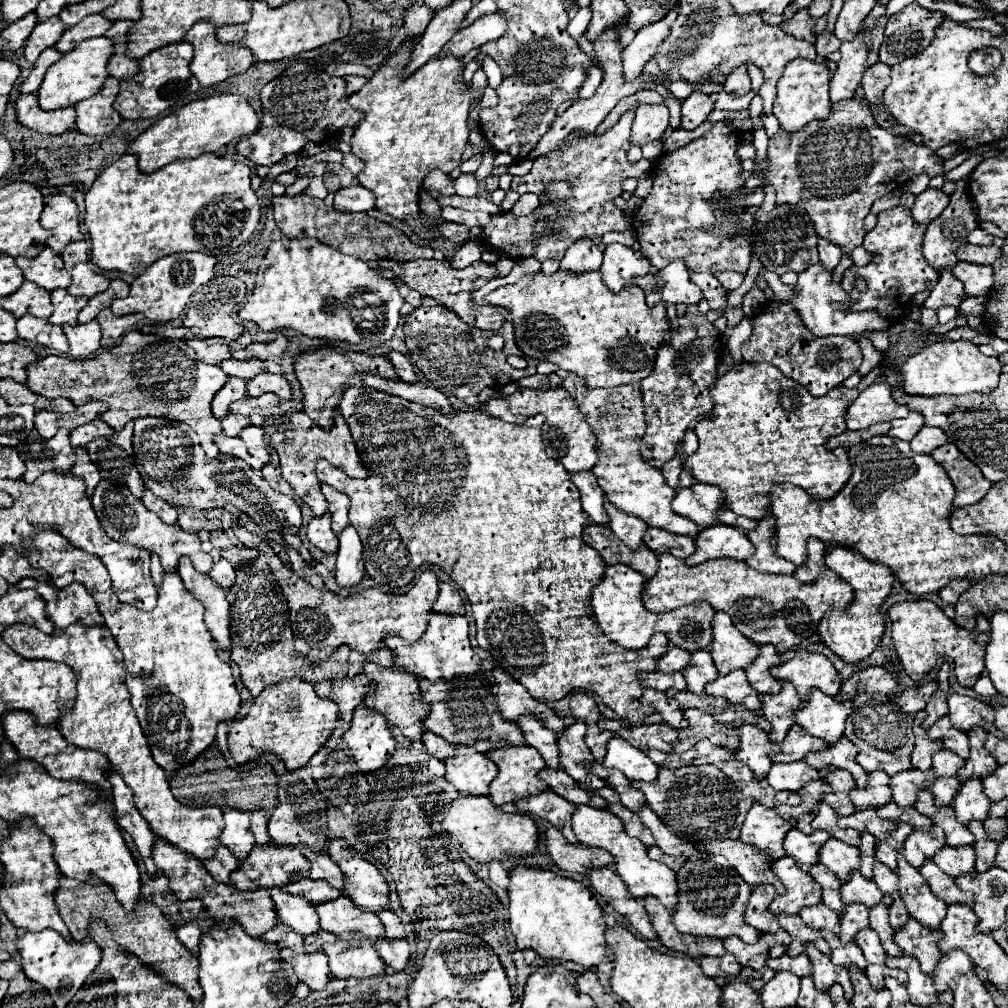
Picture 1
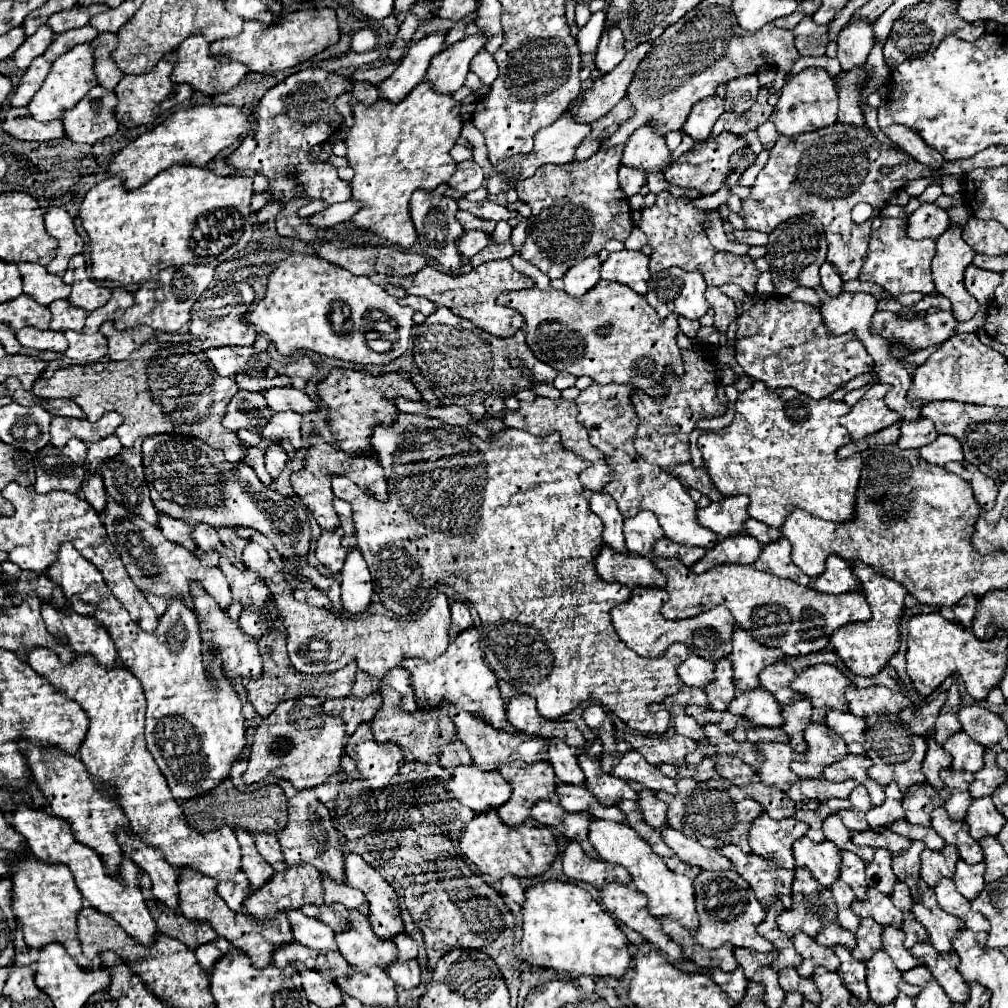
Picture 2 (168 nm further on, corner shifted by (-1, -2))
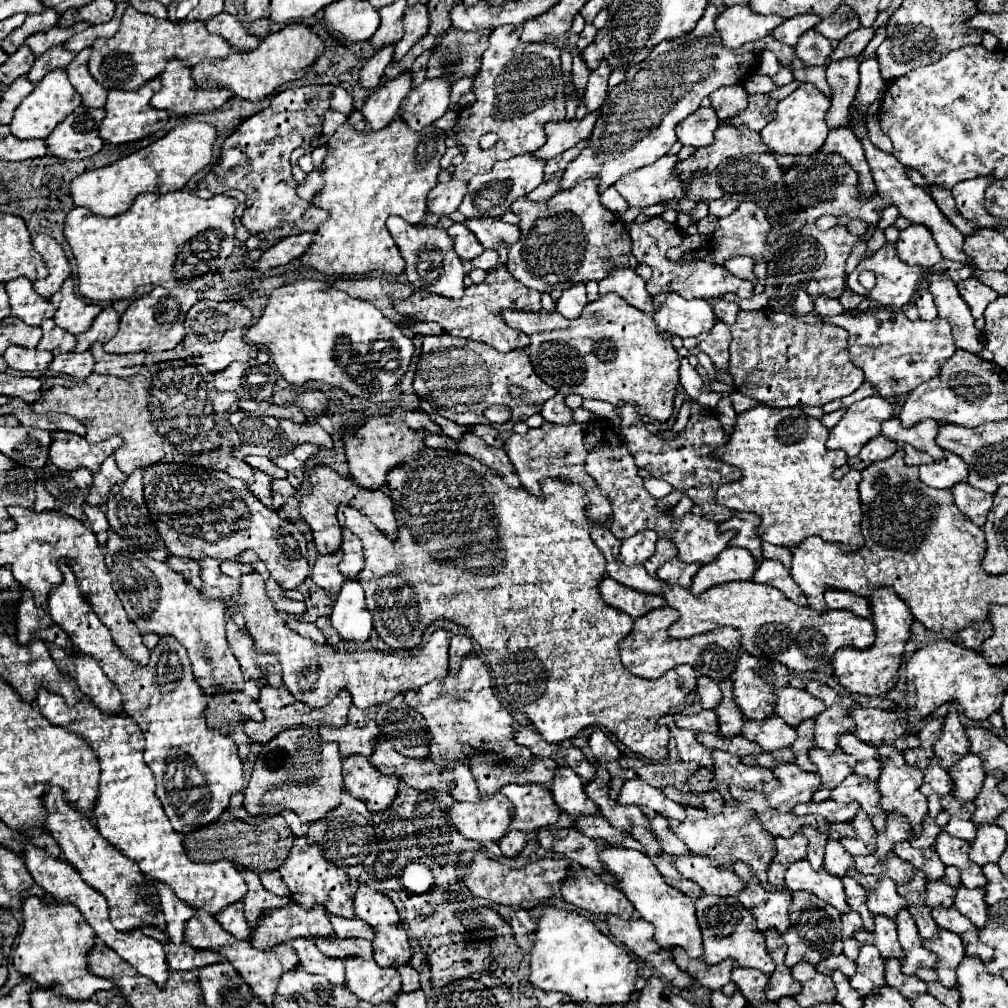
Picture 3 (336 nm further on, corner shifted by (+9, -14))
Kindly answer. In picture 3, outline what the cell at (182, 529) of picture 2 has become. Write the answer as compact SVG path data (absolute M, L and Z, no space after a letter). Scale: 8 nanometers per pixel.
M168 556L166 564L172 570L178 570L182 574L186 574L188 582L194 582L194 586L202 588L202 580L200 580L200 564L192 558L180 558L180 556Z

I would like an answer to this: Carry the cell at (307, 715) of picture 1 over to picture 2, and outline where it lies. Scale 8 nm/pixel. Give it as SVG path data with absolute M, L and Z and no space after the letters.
M304 696L280 702L280 706L256 728L254 744L250 746L248 772L242 780L244 784L256 784L268 778L280 778L292 782L296 790L324 784L332 774L340 772L344 736L344 722L324 714L318 698Z

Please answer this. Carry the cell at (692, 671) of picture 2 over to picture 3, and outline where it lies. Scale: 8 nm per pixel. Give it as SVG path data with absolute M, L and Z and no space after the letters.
M700 676L696 680L696 694L700 698L700 704L702 708L712 708L712 706L718 706L720 698L722 698L722 692L718 688L718 684L706 676Z

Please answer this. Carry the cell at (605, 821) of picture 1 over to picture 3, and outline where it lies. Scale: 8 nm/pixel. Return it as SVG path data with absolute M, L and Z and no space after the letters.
M606 846L604 850L600 850L600 862L616 878L614 886L626 894L626 898L632 902L640 918L654 924L654 940L662 948L682 946L688 952L688 956L702 958L702 936L700 936L700 926L696 922L694 900L682 894L680 890L672 888L670 884L666 884L662 874L656 870L656 866L650 862L650 858L644 852Z

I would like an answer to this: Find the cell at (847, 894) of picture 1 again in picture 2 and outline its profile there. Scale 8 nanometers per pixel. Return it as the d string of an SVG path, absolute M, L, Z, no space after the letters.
M868 890L868 900L860 902L856 900L852 904L852 910L860 916L860 918L872 918L876 920L880 926L894 926L894 928L902 928L902 912L892 904L890 896L880 894L878 890Z

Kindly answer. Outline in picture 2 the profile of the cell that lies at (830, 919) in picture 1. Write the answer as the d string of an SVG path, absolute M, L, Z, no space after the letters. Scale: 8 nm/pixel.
M828 924L818 936L816 936L816 942L820 946L828 946L828 948L834 948L834 946L846 946L848 950L854 950L856 948L856 936L844 928L840 928L838 924Z

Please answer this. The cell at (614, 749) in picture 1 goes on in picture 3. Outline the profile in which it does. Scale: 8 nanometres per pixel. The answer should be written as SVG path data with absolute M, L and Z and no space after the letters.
M630 778L622 784L620 794L618 794L618 802L620 804L636 804L636 806L648 806L654 812L666 816L666 818L676 818L676 820L684 820L684 808L672 800L668 800L662 790L652 788L650 784L646 784L644 780Z

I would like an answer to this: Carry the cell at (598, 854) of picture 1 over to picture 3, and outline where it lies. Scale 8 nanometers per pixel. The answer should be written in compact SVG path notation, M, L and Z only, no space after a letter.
M578 868L560 884L560 896L582 910L596 914L598 918L616 914L628 920L634 916L630 900L618 888L602 882L592 870L586 868Z

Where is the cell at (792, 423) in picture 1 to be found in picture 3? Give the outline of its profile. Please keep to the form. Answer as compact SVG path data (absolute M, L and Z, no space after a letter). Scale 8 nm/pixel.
M758 404L738 414L734 432L730 440L716 452L716 458L730 466L736 466L742 472L742 478L720 486L716 490L716 504L726 506L730 510L758 514L762 518L762 524L758 526L760 538L770 544L792 548L796 546L796 542L802 542L804 538L816 534L822 540L840 542L842 546L850 550L860 548L864 542L860 534L860 518L862 518L860 498L858 498L860 472L852 470L844 476L844 480L832 478L832 470L836 470L838 466L846 462L846 454L842 450L828 450L824 446L828 432L830 430L820 420L804 414L802 408L774 410L774 408Z

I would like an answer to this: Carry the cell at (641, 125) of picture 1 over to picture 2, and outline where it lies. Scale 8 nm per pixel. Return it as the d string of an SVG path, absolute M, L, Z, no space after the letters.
M642 126L626 142L622 164L630 168L638 168L646 174L654 174L654 172L662 172L668 166L670 158L672 152L668 150L664 138L656 134L654 126Z

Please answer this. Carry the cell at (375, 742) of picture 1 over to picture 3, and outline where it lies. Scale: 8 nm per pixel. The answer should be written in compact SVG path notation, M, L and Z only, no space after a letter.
M352 754L342 758L342 776L344 788L358 800L362 800L370 812L386 810L396 792L400 780L396 776L384 776L382 772L374 770L368 758Z

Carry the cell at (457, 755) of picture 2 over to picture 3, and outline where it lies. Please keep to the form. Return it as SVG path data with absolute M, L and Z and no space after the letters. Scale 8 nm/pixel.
M456 762L456 764L454 764L454 774L456 774L456 788L452 786L452 788L450 788L450 794L452 794L456 800L478 802L480 794L478 794L476 782L474 782L468 766L462 764L462 762Z

